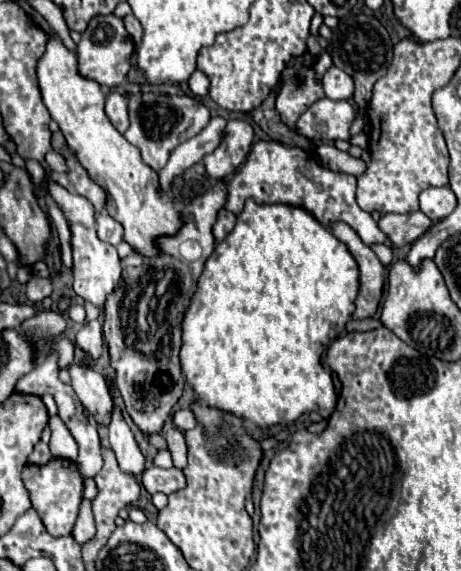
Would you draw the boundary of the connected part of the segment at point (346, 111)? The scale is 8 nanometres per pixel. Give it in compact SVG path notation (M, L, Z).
M322 98L314 102L296 122L296 132L310 140L350 140L356 110L346 100Z

